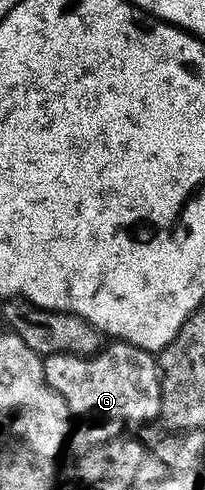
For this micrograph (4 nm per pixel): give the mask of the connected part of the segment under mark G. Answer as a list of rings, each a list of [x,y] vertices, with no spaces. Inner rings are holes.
[[[111,342],[92,356],[53,354],[43,357],[43,369],[49,386],[61,394],[72,417],[83,423],[84,434],[95,446],[120,439],[126,428],[139,428],[159,416],[159,361],[137,346]]]

